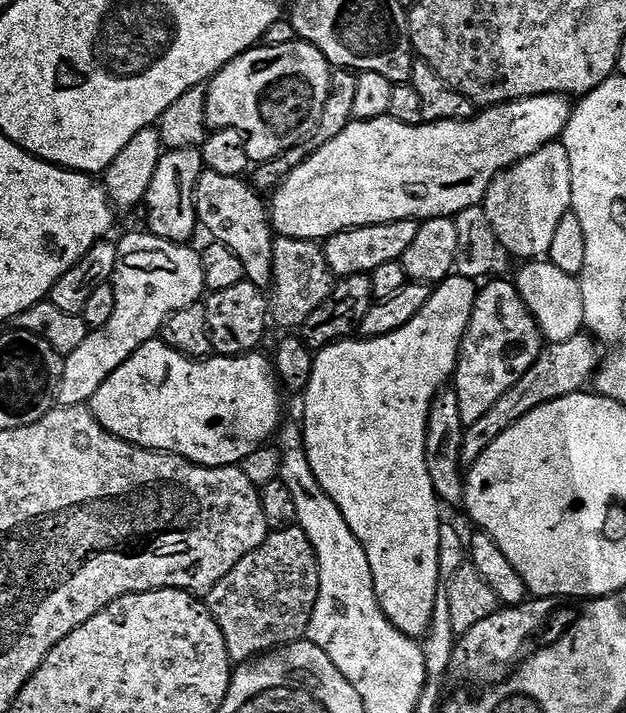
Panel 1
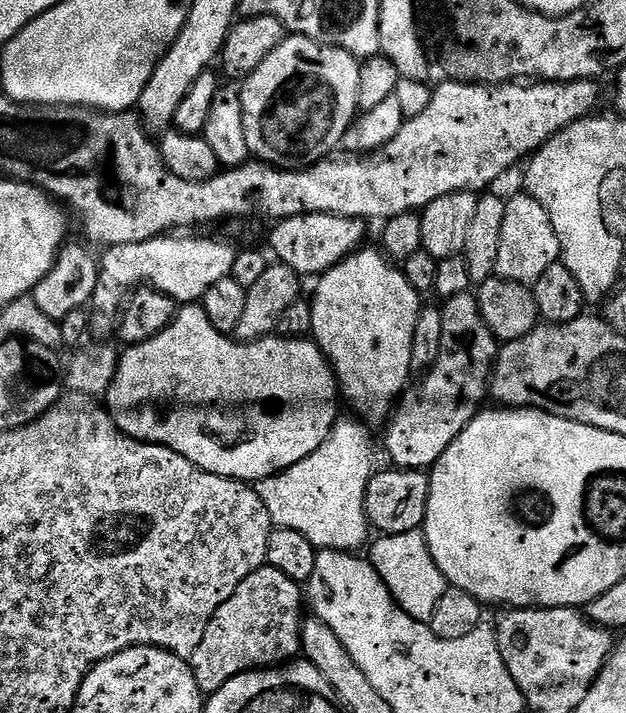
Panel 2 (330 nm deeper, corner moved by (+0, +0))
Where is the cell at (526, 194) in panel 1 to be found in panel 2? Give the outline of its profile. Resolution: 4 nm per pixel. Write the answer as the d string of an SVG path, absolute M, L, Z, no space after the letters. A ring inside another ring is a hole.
M521 194L506 203L506 219L502 222L502 246L498 246L496 276L519 284L533 285L546 266L560 260L558 234L550 222L550 214L533 196Z

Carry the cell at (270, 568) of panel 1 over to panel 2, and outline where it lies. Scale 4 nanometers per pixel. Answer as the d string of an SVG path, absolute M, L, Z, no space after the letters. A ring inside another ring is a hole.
M267 566L254 570L254 574L247 576L230 594L230 598L226 598L226 602L218 606L202 634L202 642L198 642L198 648L190 657L192 673L200 691L211 694L226 686L226 682L230 682L230 678L238 674L269 666L280 666L299 657L301 655L300 626L305 612L306 596L301 585L295 580L286 578L282 570L274 570Z

